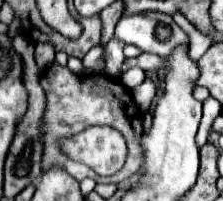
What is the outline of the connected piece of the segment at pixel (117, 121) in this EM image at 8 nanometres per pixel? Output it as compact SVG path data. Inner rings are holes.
M53 63L51 67L47 67L43 71L41 85L47 93L47 113L45 113L45 121L43 121L43 133L45 133L45 137L43 137L43 141L45 141L43 171L49 169L51 165L63 165L67 169L67 173L73 175L77 181L91 177L97 183L121 183L139 171L139 137L143 133L143 119L141 119L141 113L139 113L129 89L125 89L119 81L107 79L103 75L75 75L67 67L61 67L59 63ZM93 125L109 125L109 127L117 129L119 133L123 133L123 137L127 141L127 149L129 149L127 161L125 161L123 169L111 177L97 177L85 163L67 159L59 149L61 139L73 137Z

